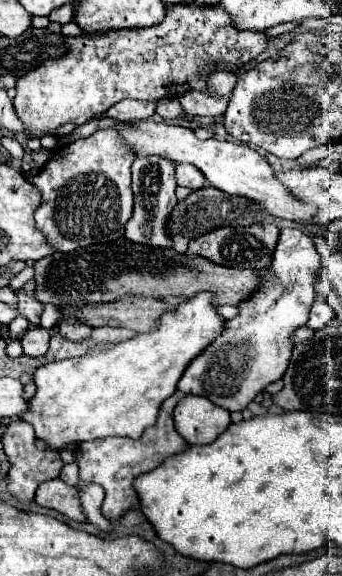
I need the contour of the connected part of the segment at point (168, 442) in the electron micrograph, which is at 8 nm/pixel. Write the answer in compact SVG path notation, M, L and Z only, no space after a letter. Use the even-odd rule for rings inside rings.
M176 390L170 398L166 398L166 402L162 402L162 410L158 412L156 426L146 430L146 434L142 438L138 438L138 440L132 440L132 438L104 438L104 440L92 440L92 442L78 444L78 448L76 448L76 464L78 464L78 470L80 470L80 478L78 478L76 488L82 490L90 482L100 484L104 488L104 492L106 492L100 510L108 520L116 520L126 510L140 504L138 494L136 494L136 490L132 486L136 476L154 470L168 456L178 454L188 446L186 440L174 430L174 418L172 418L172 410L180 402L182 396L184 394L180 390ZM148 440L154 440L154 442L148 444Z

